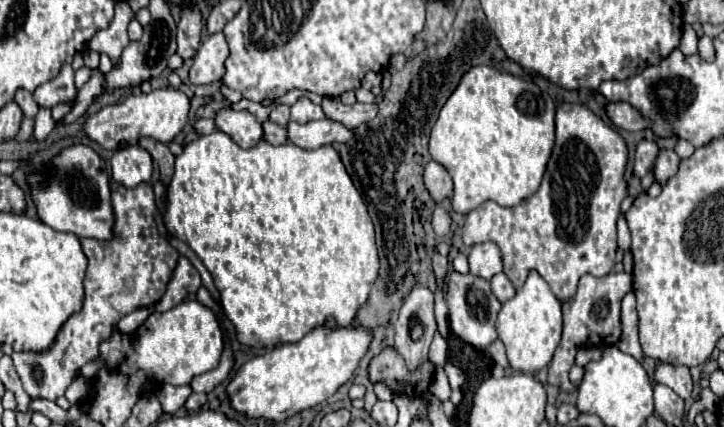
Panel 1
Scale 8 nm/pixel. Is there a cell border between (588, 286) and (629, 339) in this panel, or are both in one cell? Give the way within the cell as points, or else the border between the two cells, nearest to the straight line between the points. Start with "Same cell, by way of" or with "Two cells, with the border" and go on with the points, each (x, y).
Two cells, with the border (620, 341), (621, 301), (623, 300), (623, 297), (627, 293), (629, 293), (629, 291), (632, 291)

